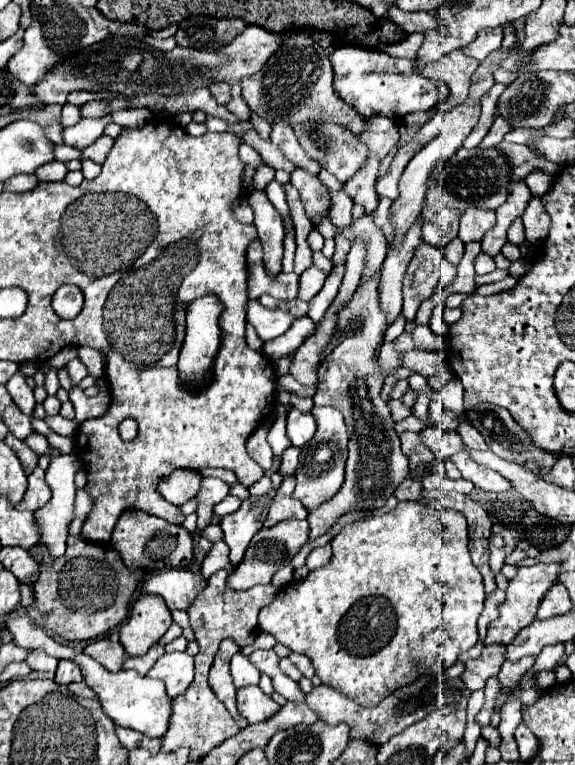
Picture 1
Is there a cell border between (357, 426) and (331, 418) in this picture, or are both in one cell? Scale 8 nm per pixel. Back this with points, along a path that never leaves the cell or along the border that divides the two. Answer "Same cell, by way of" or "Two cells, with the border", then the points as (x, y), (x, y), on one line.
Two cells, with the border (328, 501), (340, 490), (345, 481), (349, 433), (347, 432), (344, 416), (338, 409), (330, 406), (315, 406)

